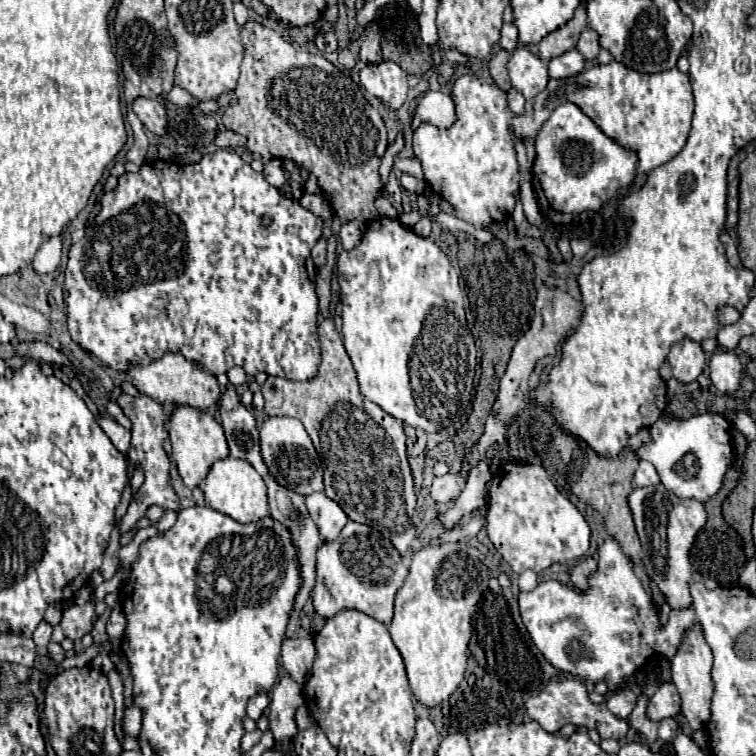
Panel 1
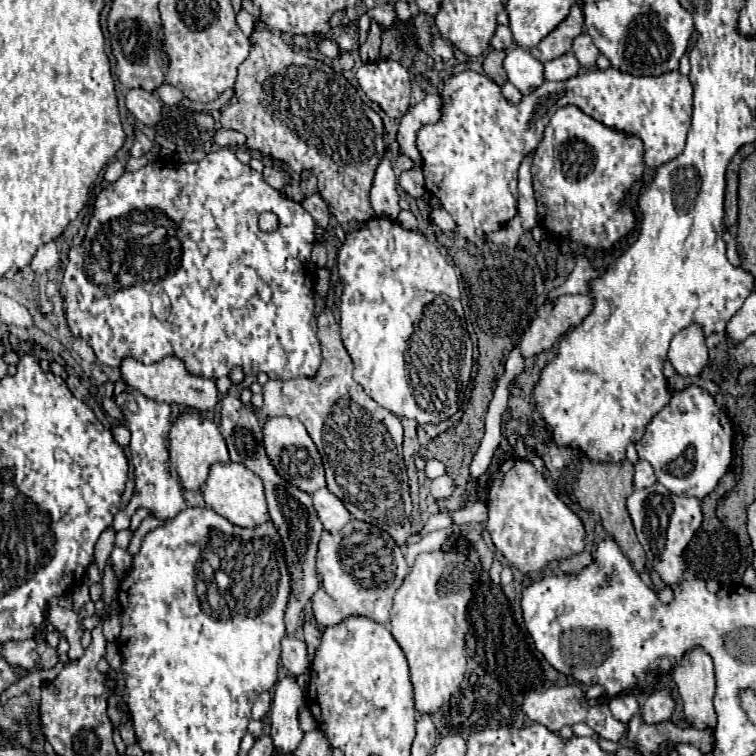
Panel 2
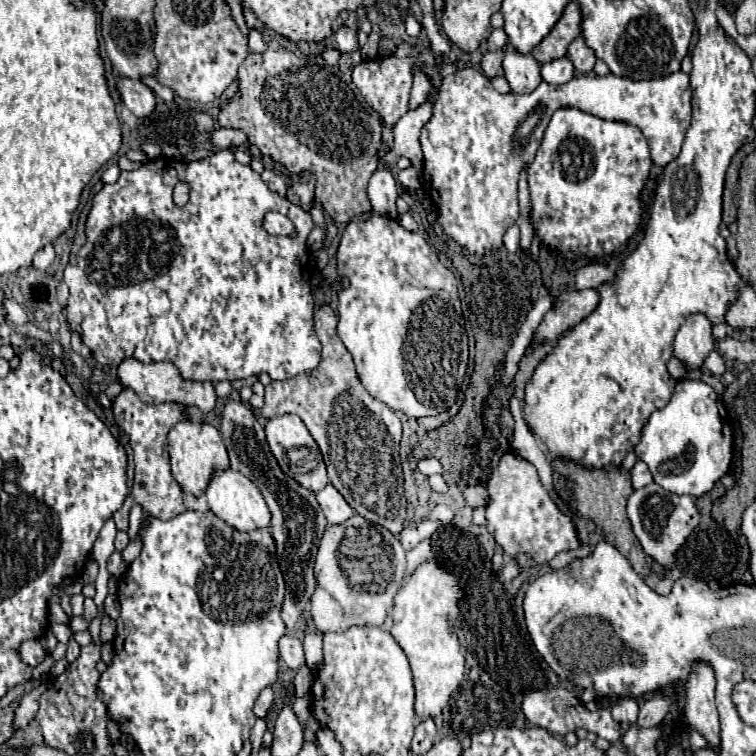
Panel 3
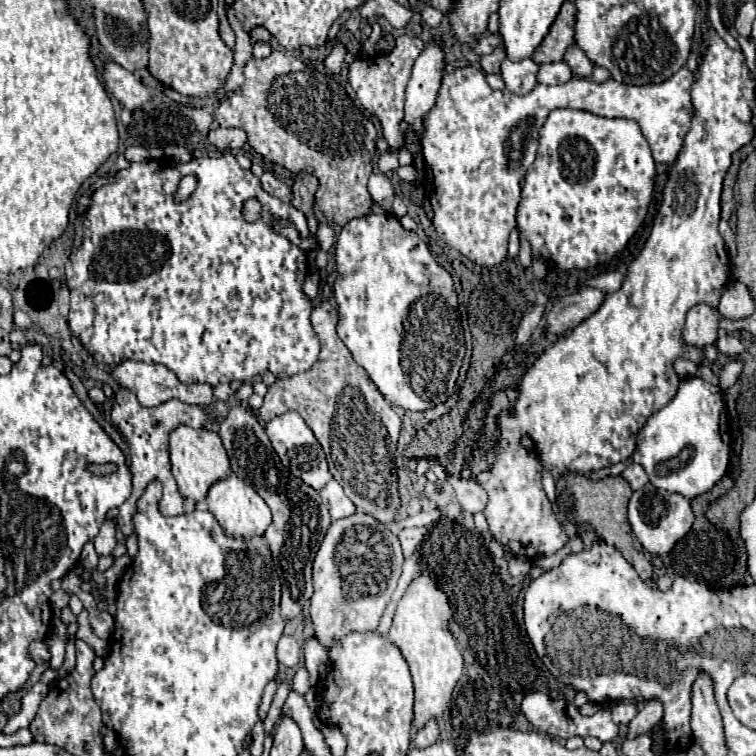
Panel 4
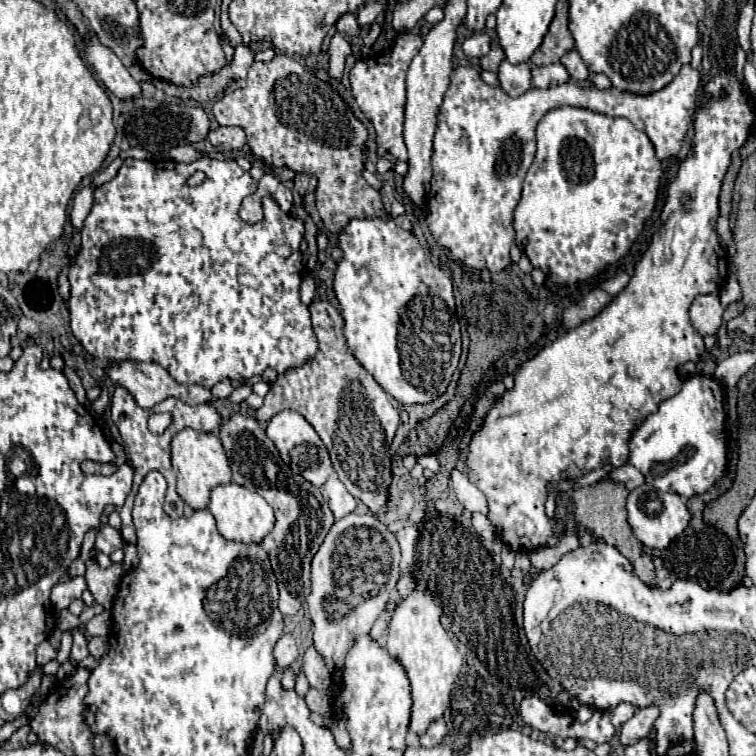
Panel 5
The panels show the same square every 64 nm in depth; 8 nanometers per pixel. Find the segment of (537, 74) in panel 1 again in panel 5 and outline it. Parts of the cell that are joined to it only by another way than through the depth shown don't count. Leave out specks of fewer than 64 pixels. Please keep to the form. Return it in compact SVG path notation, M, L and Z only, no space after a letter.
M504 60L498 70L500 88L510 96L522 96L532 88L532 68L528 62L524 64L510 64Z

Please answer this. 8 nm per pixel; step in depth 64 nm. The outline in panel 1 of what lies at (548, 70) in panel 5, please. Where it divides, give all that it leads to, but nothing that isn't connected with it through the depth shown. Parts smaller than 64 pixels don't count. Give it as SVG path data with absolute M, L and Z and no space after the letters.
M574 48L564 52L562 56L556 56L548 62L550 68L550 78L568 78L568 76L576 76L584 70L586 60L584 56Z

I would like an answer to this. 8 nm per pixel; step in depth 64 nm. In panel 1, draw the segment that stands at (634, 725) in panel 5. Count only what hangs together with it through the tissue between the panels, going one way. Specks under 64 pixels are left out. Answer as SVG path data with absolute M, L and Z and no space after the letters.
M664 682L650 698L648 716L652 716L652 720L664 720L676 716L678 712L680 712L680 694L672 682Z

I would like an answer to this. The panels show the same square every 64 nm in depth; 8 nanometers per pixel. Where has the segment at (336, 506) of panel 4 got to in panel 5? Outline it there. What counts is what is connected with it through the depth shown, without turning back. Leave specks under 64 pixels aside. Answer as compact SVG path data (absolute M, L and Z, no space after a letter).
M332 474L332 476L328 478L328 482L326 482L320 490L322 490L322 496L328 500L330 510L332 510L332 514L334 514L336 518L344 518L346 514L354 512L356 500L346 492L344 484L340 484L340 480L338 480L336 474Z

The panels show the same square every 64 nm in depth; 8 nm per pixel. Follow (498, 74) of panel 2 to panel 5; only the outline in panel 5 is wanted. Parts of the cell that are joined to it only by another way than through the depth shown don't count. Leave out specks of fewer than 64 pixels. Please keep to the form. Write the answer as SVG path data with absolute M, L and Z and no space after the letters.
M492 38L492 50L480 58L480 64L482 64L482 70L490 70L490 72L498 72L498 66L500 62L504 60L504 52L500 48L500 42L496 38Z

